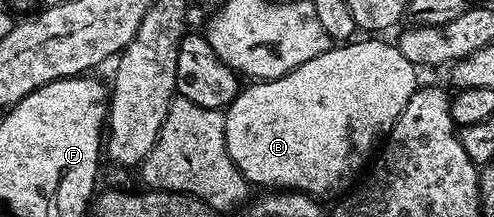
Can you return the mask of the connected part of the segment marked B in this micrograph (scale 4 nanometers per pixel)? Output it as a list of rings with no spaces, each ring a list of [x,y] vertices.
[[[367,36],[364,38],[367,38],[364,42],[351,40],[346,44],[332,45],[325,52],[313,56],[313,60],[305,60],[305,64],[301,64],[296,70],[280,78],[252,81],[247,84],[251,86],[244,85],[240,89],[238,96],[231,101],[231,105],[226,107],[224,128],[228,154],[232,157],[233,164],[242,172],[245,180],[252,187],[267,186],[263,188],[271,192],[298,192],[310,194],[316,200],[324,200],[323,198],[331,198],[334,194],[344,193],[343,195],[346,195],[356,185],[355,177],[359,173],[362,175],[365,167],[372,161],[373,151],[376,149],[375,138],[380,137],[379,139],[382,139],[384,136],[390,135],[393,124],[399,119],[405,104],[409,104],[409,100],[415,95],[415,91],[421,82],[421,79],[415,75],[415,70],[417,71],[416,63],[405,56],[401,56],[398,45],[394,41],[382,42],[379,39],[382,37],[379,36]]]

